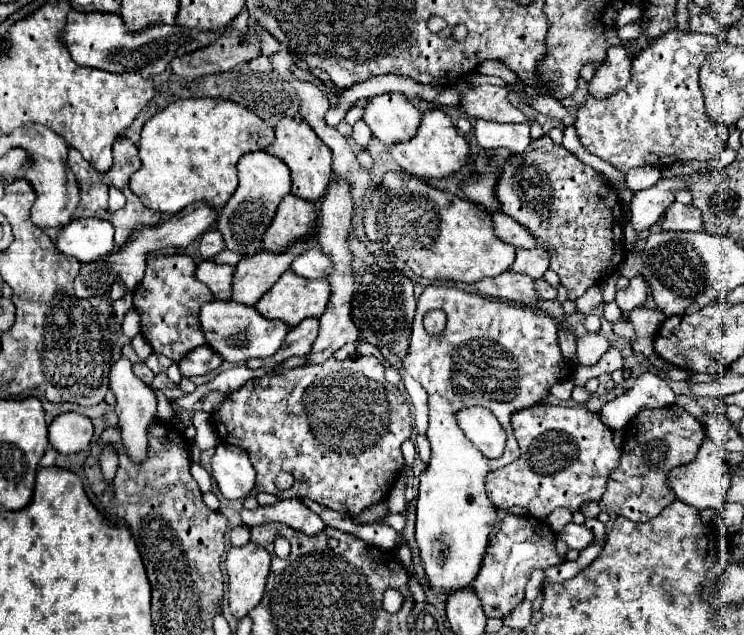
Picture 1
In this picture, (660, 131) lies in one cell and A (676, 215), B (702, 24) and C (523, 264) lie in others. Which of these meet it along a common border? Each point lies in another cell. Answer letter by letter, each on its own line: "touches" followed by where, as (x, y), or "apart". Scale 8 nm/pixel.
A: apart
B: touches (703, 32)
C: apart

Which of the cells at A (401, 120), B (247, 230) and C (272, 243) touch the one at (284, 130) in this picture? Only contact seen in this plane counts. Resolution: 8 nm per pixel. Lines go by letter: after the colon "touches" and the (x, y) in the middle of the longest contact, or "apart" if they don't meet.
A: apart
B: touches (284, 165)
C: touches (301, 197)

